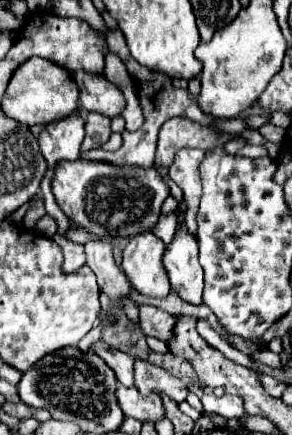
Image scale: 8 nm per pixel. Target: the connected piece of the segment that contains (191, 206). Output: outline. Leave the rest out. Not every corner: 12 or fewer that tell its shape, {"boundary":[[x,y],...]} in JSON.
{"boundary":[[177,151],[169,177],[183,189],[187,231],[197,235],[205,151]]}

